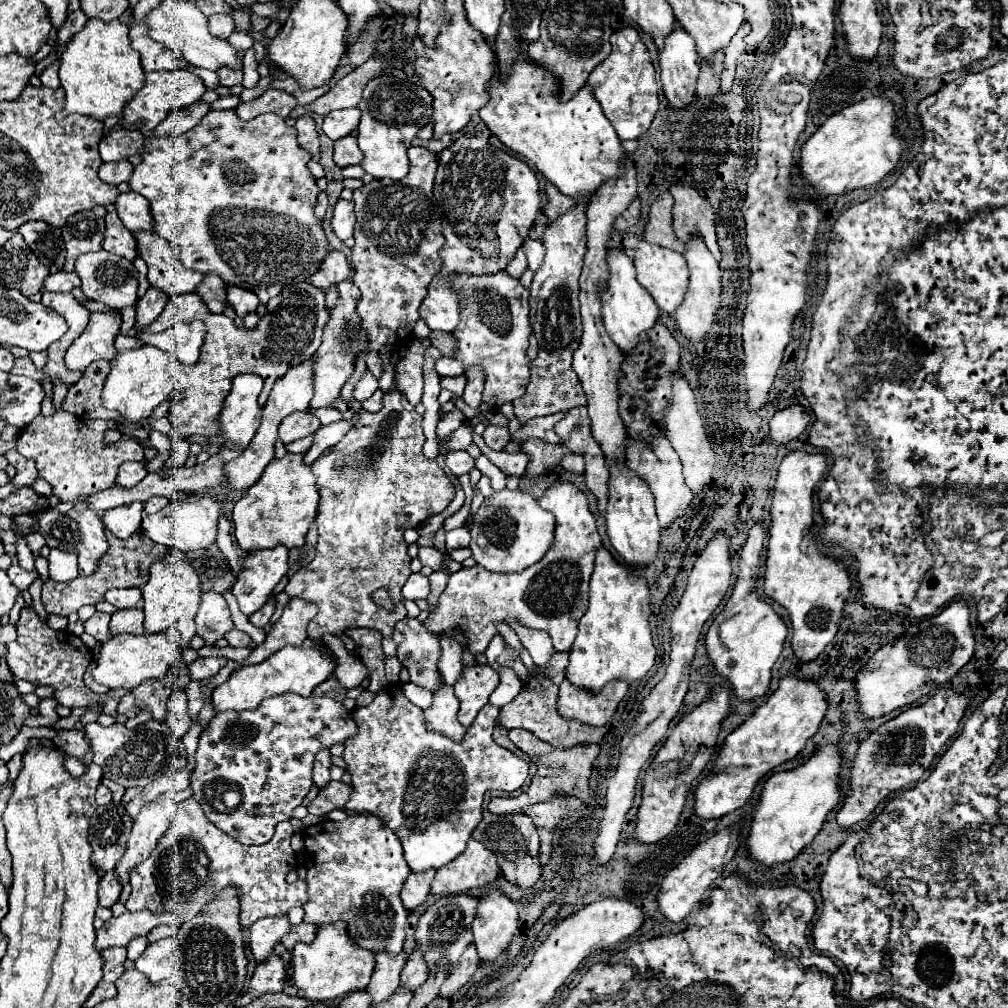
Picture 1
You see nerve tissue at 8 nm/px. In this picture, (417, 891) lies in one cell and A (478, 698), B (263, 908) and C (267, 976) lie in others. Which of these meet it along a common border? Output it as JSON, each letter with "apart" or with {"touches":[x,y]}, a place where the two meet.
{"A":"apart","B":"apart","C":"apart"}

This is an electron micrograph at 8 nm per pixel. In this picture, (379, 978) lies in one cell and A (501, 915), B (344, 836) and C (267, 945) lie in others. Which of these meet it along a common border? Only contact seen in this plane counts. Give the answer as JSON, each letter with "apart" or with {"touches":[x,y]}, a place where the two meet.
{"A":"apart","B":{"touches":[389,954]},"C":"apart"}

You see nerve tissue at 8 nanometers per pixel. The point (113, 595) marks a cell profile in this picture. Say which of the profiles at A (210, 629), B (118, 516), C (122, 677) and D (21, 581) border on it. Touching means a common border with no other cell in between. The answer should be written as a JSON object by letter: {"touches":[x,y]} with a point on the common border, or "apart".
{"A":"apart","B":"apart","C":"apart","D":"apart"}

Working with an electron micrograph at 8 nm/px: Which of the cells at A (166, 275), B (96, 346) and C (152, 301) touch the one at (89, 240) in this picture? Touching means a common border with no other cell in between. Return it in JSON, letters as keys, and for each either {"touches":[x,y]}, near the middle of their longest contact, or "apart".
{"A":"apart","B":"apart","C":"apart"}

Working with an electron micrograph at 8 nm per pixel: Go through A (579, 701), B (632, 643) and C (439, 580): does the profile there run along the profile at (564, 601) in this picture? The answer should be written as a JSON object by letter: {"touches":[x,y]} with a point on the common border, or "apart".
{"A":"apart","B":{"touches":[587,600]},"C":{"touches":[440,594]}}

